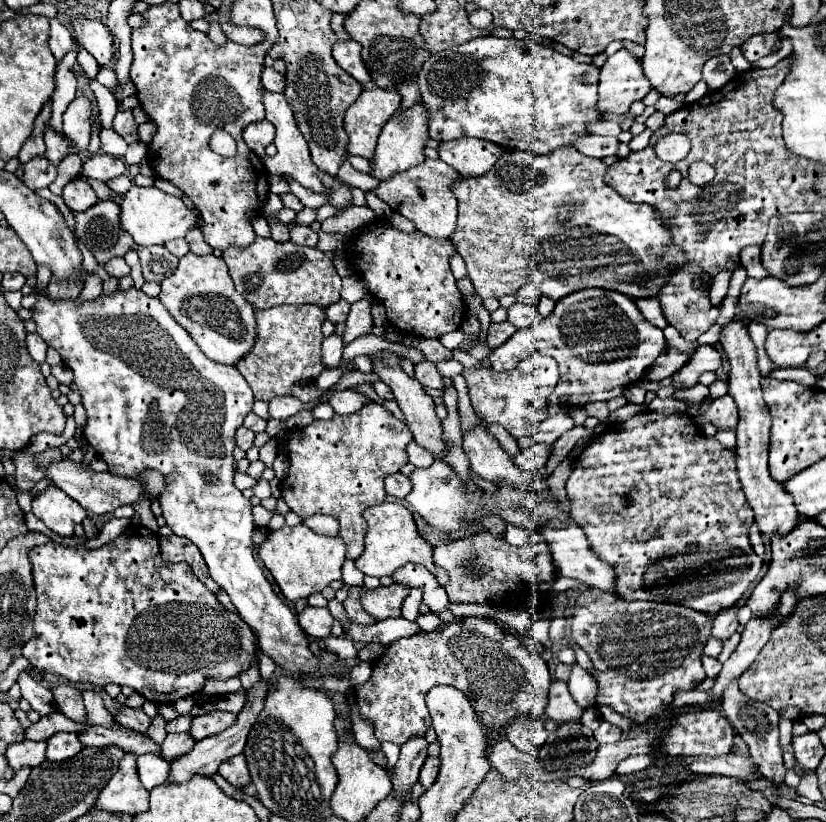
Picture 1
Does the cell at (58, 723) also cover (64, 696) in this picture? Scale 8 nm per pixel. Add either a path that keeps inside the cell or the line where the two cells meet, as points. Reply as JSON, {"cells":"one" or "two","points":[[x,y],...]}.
{"cells":"two","points":[[57,710],[60,713],[62,713],[62,715],[67,716],[67,718],[70,718],[71,720],[73,720],[73,722],[79,724],[80,731]]}

